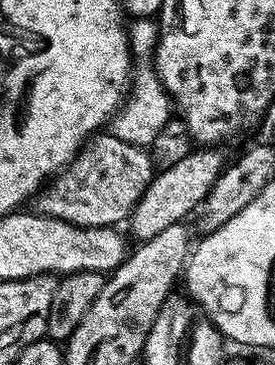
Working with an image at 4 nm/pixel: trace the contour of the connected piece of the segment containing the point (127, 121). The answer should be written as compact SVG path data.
M134 18L127 27L129 33L129 47L133 57L134 72L131 76L129 93L122 102L120 111L111 120L111 133L119 137L119 141L133 143L137 147L148 148L151 141L167 125L171 117L171 100L160 77L155 70L155 48L159 38L159 23L156 18Z

